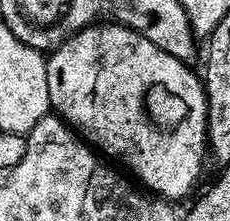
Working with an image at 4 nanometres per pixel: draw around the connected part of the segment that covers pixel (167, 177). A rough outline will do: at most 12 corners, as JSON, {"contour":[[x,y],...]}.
{"contour":[[137,31],[46,60],[51,110],[153,196],[193,194],[201,76]]}

